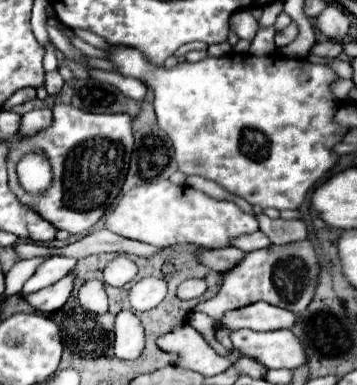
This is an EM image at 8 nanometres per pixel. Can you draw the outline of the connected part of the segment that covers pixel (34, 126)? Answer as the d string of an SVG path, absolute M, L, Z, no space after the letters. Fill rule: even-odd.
M34 109L26 115L22 115L20 131L16 133L20 139L32 137L34 133L40 133L52 125L52 111L50 109Z

